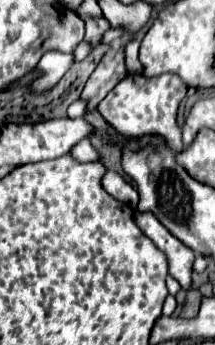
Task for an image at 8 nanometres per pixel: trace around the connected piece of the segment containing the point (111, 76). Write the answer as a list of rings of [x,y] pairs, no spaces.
[[[110,47],[108,53],[102,57],[94,73],[90,75],[82,97],[86,101],[86,111],[94,111],[96,105],[128,75],[124,65],[124,47]]]

